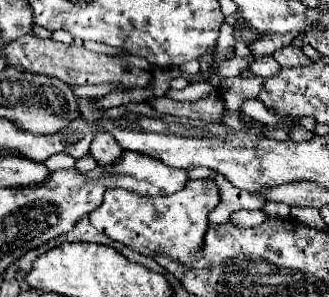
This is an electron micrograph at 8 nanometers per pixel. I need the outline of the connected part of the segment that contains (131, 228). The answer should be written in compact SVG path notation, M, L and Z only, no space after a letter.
M210 178L188 180L180 192L170 196L138 196L138 192L126 188L106 188L102 204L90 212L90 222L96 230L144 256L166 256L188 266L202 258L208 214L218 202L218 186Z

